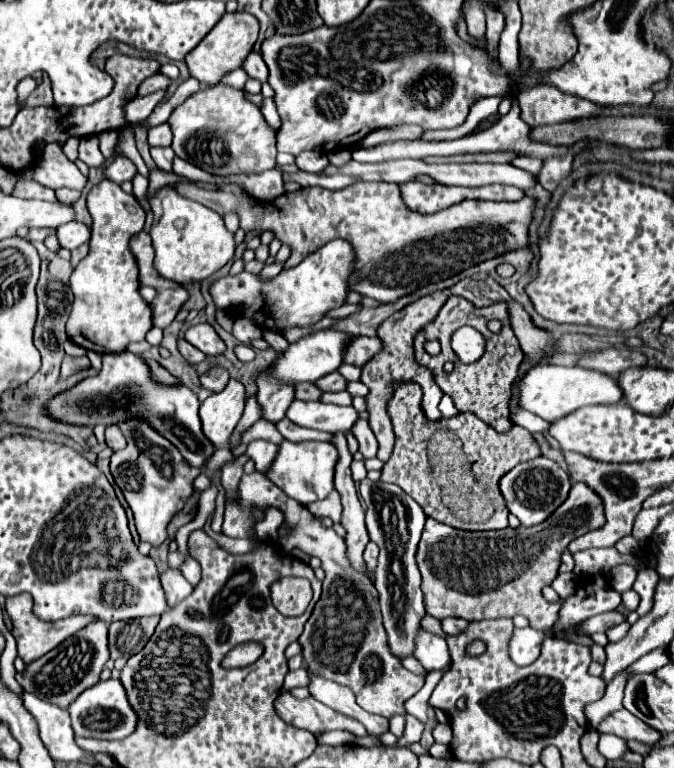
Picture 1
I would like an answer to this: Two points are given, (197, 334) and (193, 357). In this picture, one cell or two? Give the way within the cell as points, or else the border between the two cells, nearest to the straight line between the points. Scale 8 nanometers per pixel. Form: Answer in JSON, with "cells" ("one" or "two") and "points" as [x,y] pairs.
{"cells":"two","points":[[181,336],[207,356]]}

